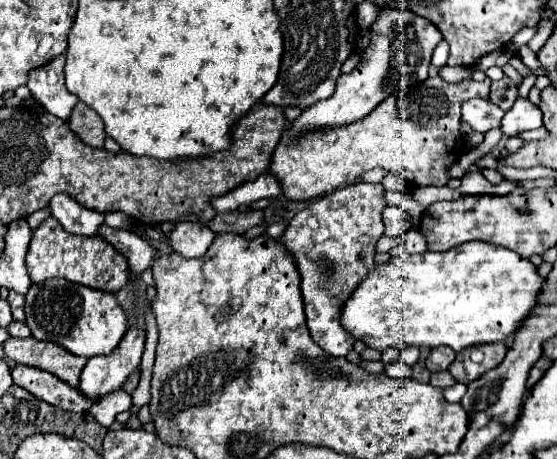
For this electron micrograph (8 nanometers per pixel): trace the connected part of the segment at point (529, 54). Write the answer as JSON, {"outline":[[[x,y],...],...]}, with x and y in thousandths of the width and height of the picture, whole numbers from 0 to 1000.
{"outline":[[[946,98],[934,102],[930,113],[934,129],[948,148],[964,150],[969,146],[964,118],[959,115]]]}

